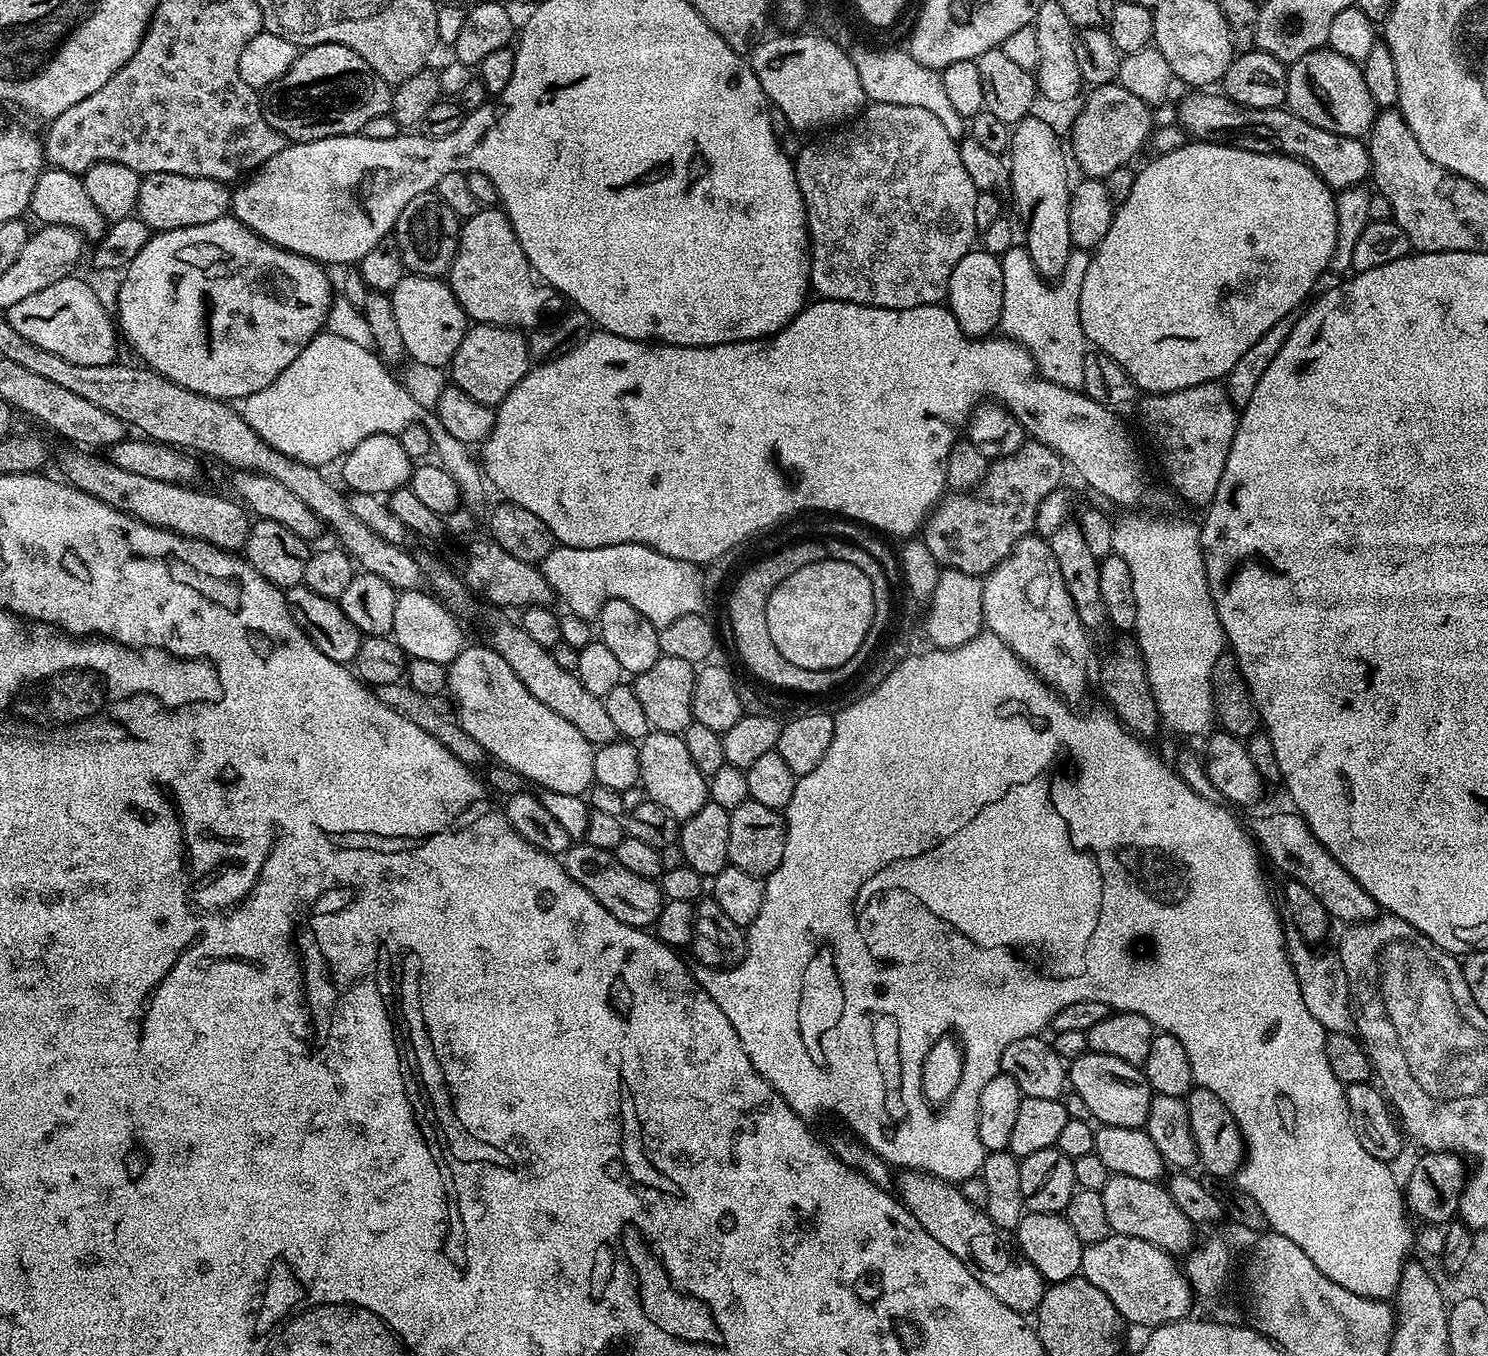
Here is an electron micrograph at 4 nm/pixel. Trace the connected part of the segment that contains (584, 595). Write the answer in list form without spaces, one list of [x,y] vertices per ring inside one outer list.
[[[611,544],[601,548],[565,548],[553,547],[552,553],[542,561],[542,571],[546,582],[550,582],[553,593],[564,599],[563,607],[582,618],[595,621],[600,608],[607,600],[630,602],[638,614],[642,614],[658,630],[670,626],[677,618],[686,618],[686,614],[703,613],[706,595],[703,588],[703,571],[697,565],[670,558],[644,544]]]

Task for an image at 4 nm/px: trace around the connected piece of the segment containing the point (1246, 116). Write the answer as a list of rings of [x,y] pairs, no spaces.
[[[1192,90],[1180,104],[1175,119],[1189,137],[1200,142],[1231,144],[1251,152],[1270,152],[1281,156],[1295,156],[1310,167],[1333,190],[1363,185],[1372,171],[1368,145],[1354,136],[1339,136],[1322,130],[1294,114],[1287,107],[1251,108],[1229,100],[1223,94],[1215,96],[1212,90]]]

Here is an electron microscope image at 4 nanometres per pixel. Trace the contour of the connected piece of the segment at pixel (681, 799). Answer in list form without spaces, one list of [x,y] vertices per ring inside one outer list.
[[[649,730],[638,744],[640,750],[640,771],[646,774],[642,787],[645,797],[658,806],[663,806],[678,821],[686,821],[702,806],[709,803],[708,777],[694,766],[690,753],[686,751],[683,735],[674,732],[658,732]]]

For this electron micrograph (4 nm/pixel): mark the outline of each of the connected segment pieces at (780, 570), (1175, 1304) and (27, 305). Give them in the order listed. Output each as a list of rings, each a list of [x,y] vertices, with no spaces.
[[[780,548],[773,556],[757,562],[740,576],[740,581],[732,588],[728,596],[728,624],[732,627],[732,640],[736,643],[736,652],[740,660],[760,680],[773,684],[776,688],[789,688],[792,692],[824,692],[827,688],[843,685],[837,668],[823,670],[824,676],[816,676],[816,670],[806,670],[786,662],[778,654],[778,646],[770,638],[766,626],[766,602],[772,591],[780,585],[786,576],[794,574],[796,564],[788,564],[788,552]]]
[[[1111,1235],[1102,1242],[1094,1242],[1084,1248],[1080,1272],[1114,1306],[1129,1325],[1141,1324],[1144,1330],[1159,1328],[1175,1320],[1183,1320],[1189,1315],[1194,1301],[1194,1293],[1181,1265],[1175,1264],[1169,1253],[1163,1252],[1142,1238]]]
[[[76,274],[64,276],[58,282],[46,286],[46,290],[38,290],[38,294],[30,294],[30,298],[22,298],[13,308],[7,309],[7,318],[34,346],[64,358],[66,362],[74,362],[78,366],[106,366],[117,359],[116,340],[118,341],[118,328],[113,317],[104,309],[102,301],[96,297],[96,292],[84,280],[79,280]]]

